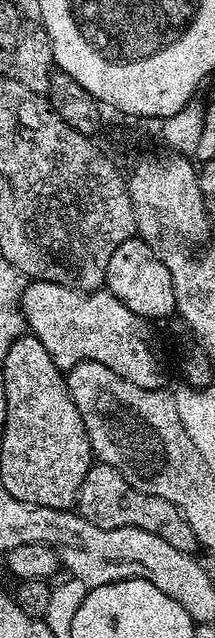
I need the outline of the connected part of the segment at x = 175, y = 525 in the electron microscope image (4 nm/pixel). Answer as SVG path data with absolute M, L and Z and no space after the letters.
M94 464L90 467L86 472L86 480L82 480L82 488L78 488L75 509L80 517L98 528L113 530L133 526L157 534L166 540L166 544L185 552L195 551L198 546L194 532L176 507L158 496L143 494L141 490L134 489L112 466Z

